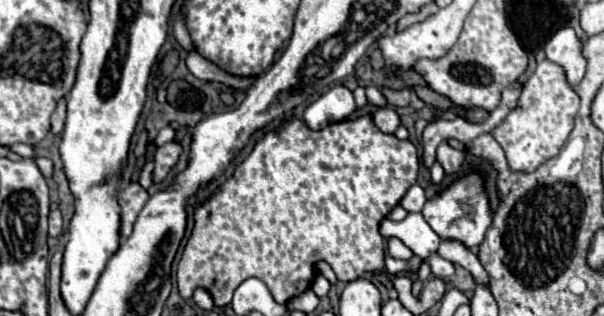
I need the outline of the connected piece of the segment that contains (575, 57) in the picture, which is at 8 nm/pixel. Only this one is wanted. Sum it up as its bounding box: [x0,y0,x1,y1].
[543,25,585,87]

